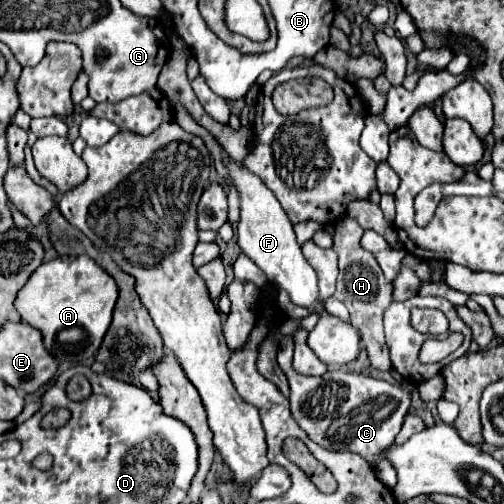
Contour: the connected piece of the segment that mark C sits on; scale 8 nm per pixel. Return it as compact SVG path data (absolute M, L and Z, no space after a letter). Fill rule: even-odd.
M282 340L278 364L290 384L290 412L296 424L320 446L328 450L348 450L360 454L368 464L376 464L394 444L402 420L410 408L410 382L394 386L386 380L344 370L328 370L322 376L302 376L292 368L292 340Z

